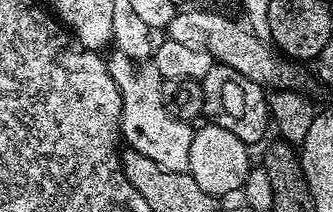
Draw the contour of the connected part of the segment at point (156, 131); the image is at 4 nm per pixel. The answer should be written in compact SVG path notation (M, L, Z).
M114 50L107 55L106 66L122 94L121 135L129 143L129 149L157 162L166 172L187 171L194 130L187 121L174 118L165 109L161 94L163 80L155 63L139 66L128 55Z

